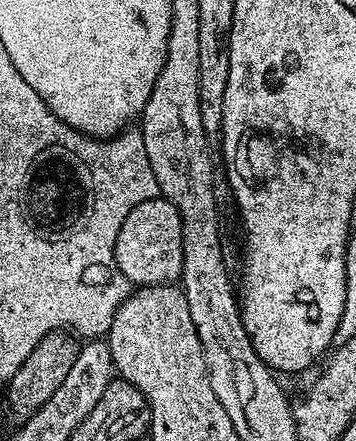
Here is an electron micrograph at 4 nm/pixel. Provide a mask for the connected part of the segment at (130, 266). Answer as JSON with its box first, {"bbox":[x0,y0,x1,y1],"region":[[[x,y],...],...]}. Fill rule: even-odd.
{"bbox":[114,197,182,288],"region":[[[157,197],[142,201],[126,213],[122,229],[114,245],[117,271],[137,288],[152,287],[155,283],[175,284],[182,273],[182,221],[178,209],[170,200]]]}

